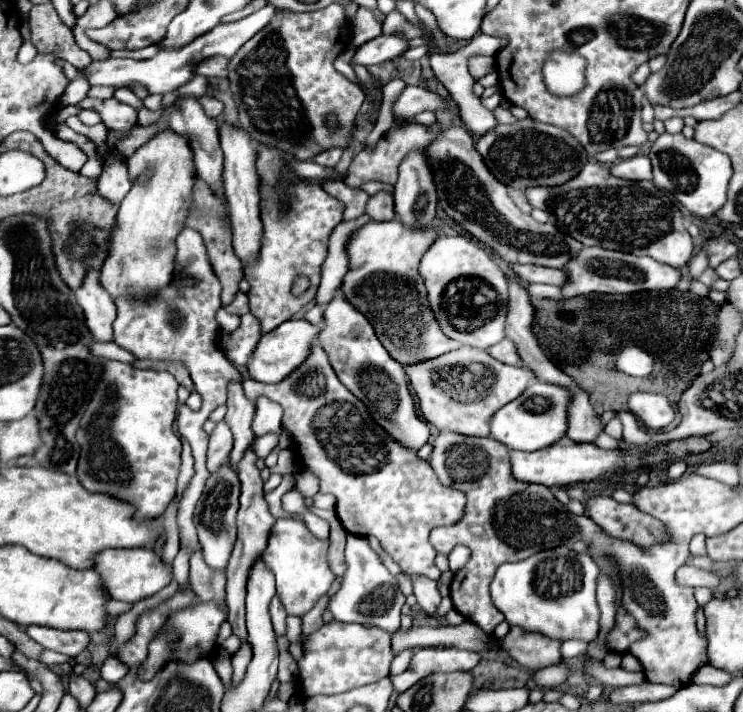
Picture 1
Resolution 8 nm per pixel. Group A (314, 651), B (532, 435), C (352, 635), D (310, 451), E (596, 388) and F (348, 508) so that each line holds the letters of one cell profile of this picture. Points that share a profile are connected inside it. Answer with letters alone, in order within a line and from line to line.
A C
B
D F
E

